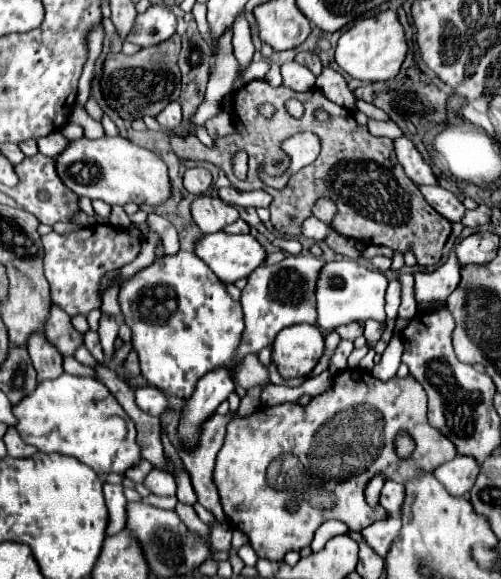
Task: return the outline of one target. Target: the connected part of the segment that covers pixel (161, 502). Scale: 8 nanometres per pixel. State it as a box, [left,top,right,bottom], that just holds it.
[144,494,178,510]

